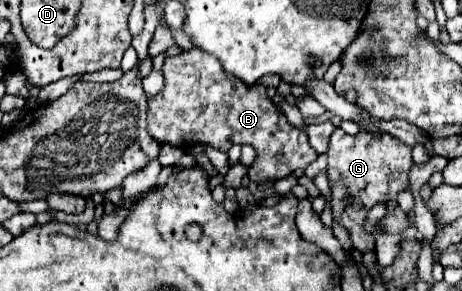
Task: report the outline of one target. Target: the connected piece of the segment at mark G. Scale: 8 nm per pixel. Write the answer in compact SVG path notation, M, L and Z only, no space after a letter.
M338 127L338 129L334 129L334 133L330 135L326 175L328 175L328 183L330 183L330 191L332 191L332 197L330 197L332 215L334 215L334 221L336 221L336 223L340 223L344 229L348 229L350 239L352 239L352 243L356 245L356 249L358 249L360 253L374 249L374 237L372 237L372 233L368 233L368 231L364 229L364 221L366 221L370 209L372 209L376 203L386 203L386 201L396 199L398 193L404 191L404 189L412 189L410 177L408 177L412 165L414 165L414 161L412 161L412 147L400 143L398 139L390 137L388 133L384 133L382 137L372 135L372 133L366 133L366 131L360 131L360 133L356 133L356 135L346 135L346 133Z

